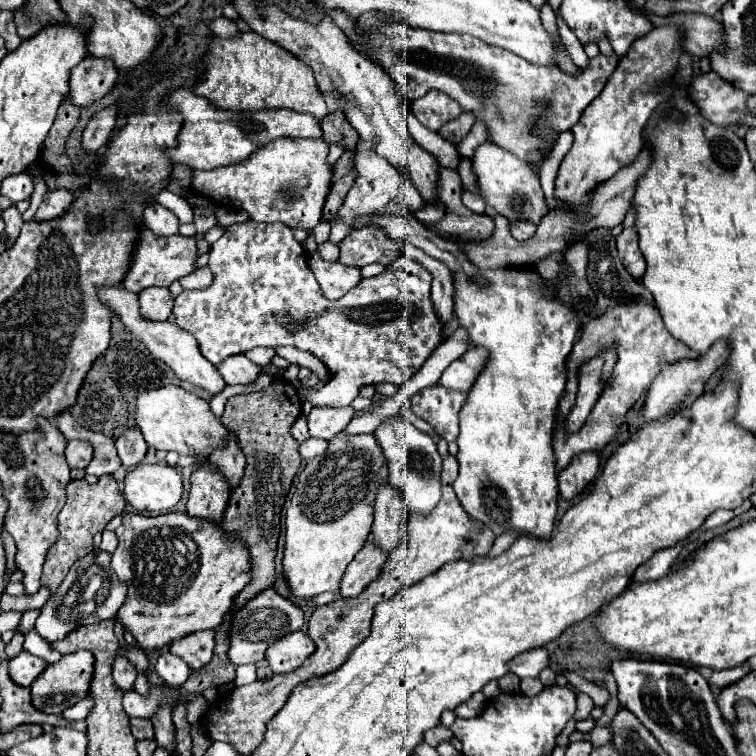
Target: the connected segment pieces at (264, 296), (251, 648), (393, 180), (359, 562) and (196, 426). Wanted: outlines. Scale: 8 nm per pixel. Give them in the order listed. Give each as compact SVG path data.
M252 219L244 221L244 223L238 223L238 225L232 225L224 231L224 235L210 247L210 261L208 261L208 267L212 271L212 285L206 287L206 289L198 289L198 291L182 291L176 299L174 299L174 315L176 315L176 323L186 329L188 333L192 333L198 341L198 347L200 347L200 353L212 363L212 365L218 365L222 359L230 357L230 355L238 355L238 353L244 353L252 347L280 347L280 345L292 345L300 351L310 351L312 355L316 355L320 361L326 363L328 371L330 371L330 381L326 385L322 385L320 389L308 389L304 393L304 387L300 385L298 387L298 393L302 395L302 401L310 403L312 407L348 407L356 397L358 397L358 389L364 387L364 385L372 385L372 383L382 383L382 381L390 381L390 383L396 383L396 385L402 385L406 383L422 365L424 361L430 357L430 353L440 345L442 341L442 325L438 321L438 317L434 315L434 309L432 309L432 301L430 301L430 281L432 281L432 275L426 271L426 267L422 267L422 263L418 263L416 259L410 259L408 255L400 255L396 261L392 261L386 271L380 273L380 281L370 281L370 279L362 279L354 289L350 289L342 299L338 301L330 301L322 295L320 287L318 287L318 281L314 279L310 267L308 267L308 259L304 257L304 249L302 245L294 239L292 235L292 229L284 223L256 223Z
M272 587L260 591L252 601L246 603L246 607L240 607L232 615L230 625L230 649L228 657L234 665L248 665L258 663L264 659L266 649L280 637L298 631L304 625L304 613L298 609L292 601L280 597Z
M356 151L354 155L354 167L358 171L358 177L356 177L356 183L352 185L352 189L348 191L340 211L338 211L338 217L344 219L350 227L358 227L358 217L366 217L366 215L372 215L376 211L382 211L390 199L396 197L396 193L400 191L400 185L402 185L402 177L400 173L382 157L378 157L376 153L364 153L364 151Z
M368 541L354 557L354 561L348 565L342 581L340 581L340 593L342 597L356 597L364 591L364 587L368 583L372 583L384 563L388 559L386 551L380 551L380 547L376 547L374 541Z
M164 385L148 389L136 397L136 425L142 431L146 443L154 449L176 451L180 455L196 455L200 461L208 459L210 453L224 443L228 435L226 427L212 415L208 401L198 395L184 391L178 385Z

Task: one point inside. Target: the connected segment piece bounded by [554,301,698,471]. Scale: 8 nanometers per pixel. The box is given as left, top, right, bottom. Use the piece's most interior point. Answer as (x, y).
(636, 331)

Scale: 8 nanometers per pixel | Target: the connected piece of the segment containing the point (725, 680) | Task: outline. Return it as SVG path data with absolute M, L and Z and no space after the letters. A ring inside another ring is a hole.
M740 665L740 667L728 669L728 671L714 671L712 675L716 675L716 677L710 677L708 683L710 683L710 687L716 687L720 691L720 689L728 687L730 683L736 683L738 679L742 679L748 671L750 671L748 665Z

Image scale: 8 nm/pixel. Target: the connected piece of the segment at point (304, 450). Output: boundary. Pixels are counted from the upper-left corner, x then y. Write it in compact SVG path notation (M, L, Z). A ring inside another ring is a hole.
M308 439L300 445L300 455L304 461L308 461L308 459L314 459L316 455L324 455L326 447L328 447L328 441L324 439Z

